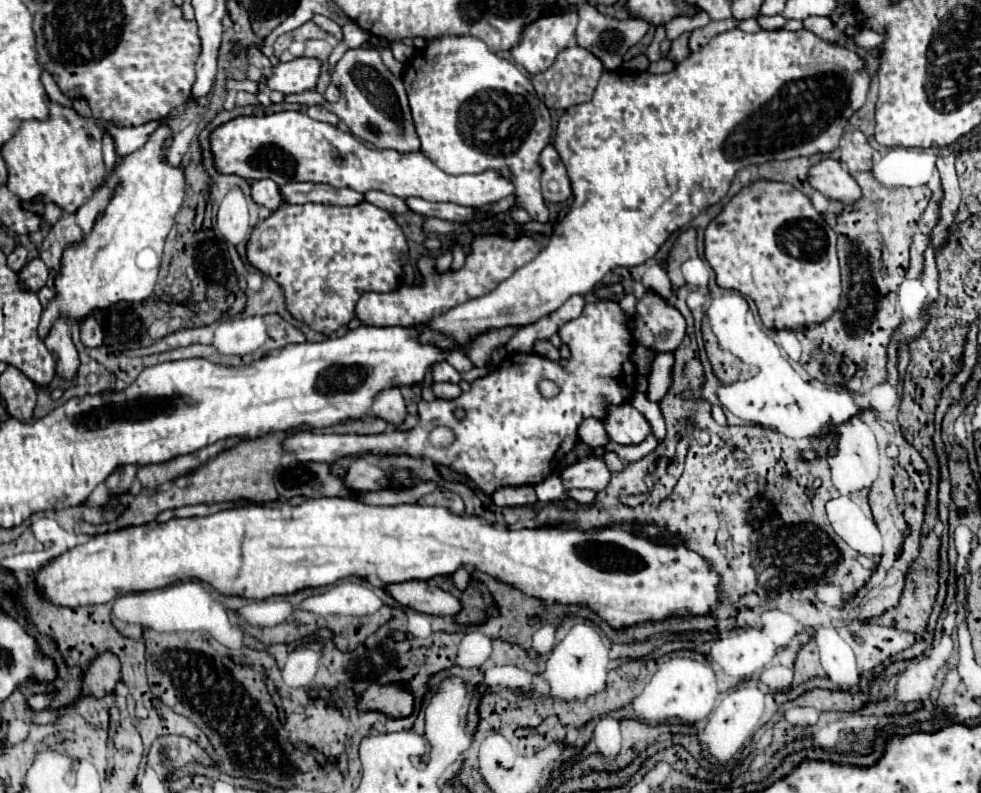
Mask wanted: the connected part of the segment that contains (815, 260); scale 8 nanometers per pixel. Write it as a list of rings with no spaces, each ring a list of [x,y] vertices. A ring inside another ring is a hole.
[[[757,181],[757,183],[749,185],[749,187],[743,187],[725,205],[725,209],[709,223],[709,227],[705,229],[705,259],[711,263],[711,267],[713,267],[715,275],[717,275],[717,285],[719,287],[739,291],[741,295],[747,295],[747,297],[751,297],[755,301],[757,309],[759,309],[759,315],[761,315],[761,321],[763,321],[763,325],[767,329],[773,329],[773,331],[779,331],[779,329],[805,329],[805,327],[819,325],[819,323],[827,321],[835,313],[835,309],[839,307],[841,275],[839,275],[839,261],[837,261],[837,249],[835,249],[837,241],[831,241],[829,239],[831,235],[833,235],[833,231],[829,229],[829,233],[827,233],[825,221],[821,219],[821,215],[815,211],[811,201],[799,189],[795,189],[789,183],[779,183],[779,181]]]

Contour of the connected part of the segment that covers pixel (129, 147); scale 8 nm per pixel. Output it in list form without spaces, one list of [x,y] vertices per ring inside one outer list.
[[[159,121],[145,123],[145,125],[139,125],[139,127],[113,127],[109,123],[103,123],[103,129],[115,139],[117,155],[125,157],[125,155],[137,151],[147,141],[147,137],[155,131],[157,125],[159,125]]]

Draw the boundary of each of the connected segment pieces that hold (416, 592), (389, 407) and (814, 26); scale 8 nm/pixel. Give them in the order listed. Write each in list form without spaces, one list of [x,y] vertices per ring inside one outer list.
[[[395,583],[387,587],[387,593],[395,597],[403,607],[411,607],[419,613],[439,615],[439,617],[455,617],[463,605],[457,597],[443,591],[433,583]]]
[[[383,391],[377,397],[377,403],[373,403],[373,415],[387,421],[389,425],[401,425],[407,417],[405,401],[401,397],[401,391]]]
[[[807,17],[803,21],[803,29],[815,33],[819,39],[823,39],[825,43],[833,43],[835,41],[835,31],[833,31],[833,23],[829,21],[829,17]]]

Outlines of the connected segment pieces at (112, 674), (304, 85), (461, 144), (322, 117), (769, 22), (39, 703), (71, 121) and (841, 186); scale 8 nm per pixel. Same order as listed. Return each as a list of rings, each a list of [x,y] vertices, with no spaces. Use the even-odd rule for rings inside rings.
[[[99,655],[97,659],[93,659],[91,667],[85,673],[85,685],[89,693],[97,699],[113,693],[119,679],[121,679],[121,665],[117,663],[115,655]]]
[[[309,57],[281,63],[273,69],[273,75],[267,79],[267,87],[285,95],[313,91],[319,81],[321,67],[323,67],[323,61],[309,59]]]
[[[439,37],[435,41],[427,41],[427,47],[417,51],[415,57],[405,65],[403,83],[409,95],[423,155],[429,155],[437,167],[451,175],[477,173],[485,167],[505,171],[505,175],[509,175],[517,187],[515,195],[519,197],[519,207],[523,207],[533,221],[549,221],[549,209],[541,197],[539,153],[549,145],[551,117],[527,75],[523,75],[507,59],[489,51],[489,47],[477,37]]]
[[[307,107],[307,115],[309,115],[311,119],[315,119],[315,121],[323,121],[323,123],[329,123],[329,125],[339,127],[339,119],[337,119],[337,115],[329,113],[329,111],[323,109],[323,107]]]
[[[759,15],[757,17],[761,29],[781,29],[785,25],[785,19],[781,15],[775,15],[775,17],[765,17],[765,15]]]
[[[31,695],[31,697],[27,699],[27,703],[29,703],[29,709],[31,709],[31,711],[43,711],[45,707],[49,707],[51,695]]]
[[[49,101],[49,109],[51,109],[51,125],[43,125],[41,121],[31,119],[29,123],[21,123],[21,131],[17,131],[17,135],[5,143],[5,147],[1,149],[1,155],[7,163],[9,169],[9,181],[7,187],[11,193],[15,193],[21,201],[33,201],[41,195],[41,203],[55,203],[57,207],[61,207],[65,213],[75,213],[81,205],[85,205],[93,193],[105,185],[105,163],[103,163],[103,151],[101,151],[101,137],[103,133],[95,127],[93,119],[85,119],[81,115],[77,115],[73,109],[61,107],[57,103]]]
[[[831,157],[811,167],[809,183],[827,199],[835,199],[845,205],[853,205],[861,199],[861,187],[857,185],[857,181],[849,175],[845,165],[841,167],[841,161]]]

